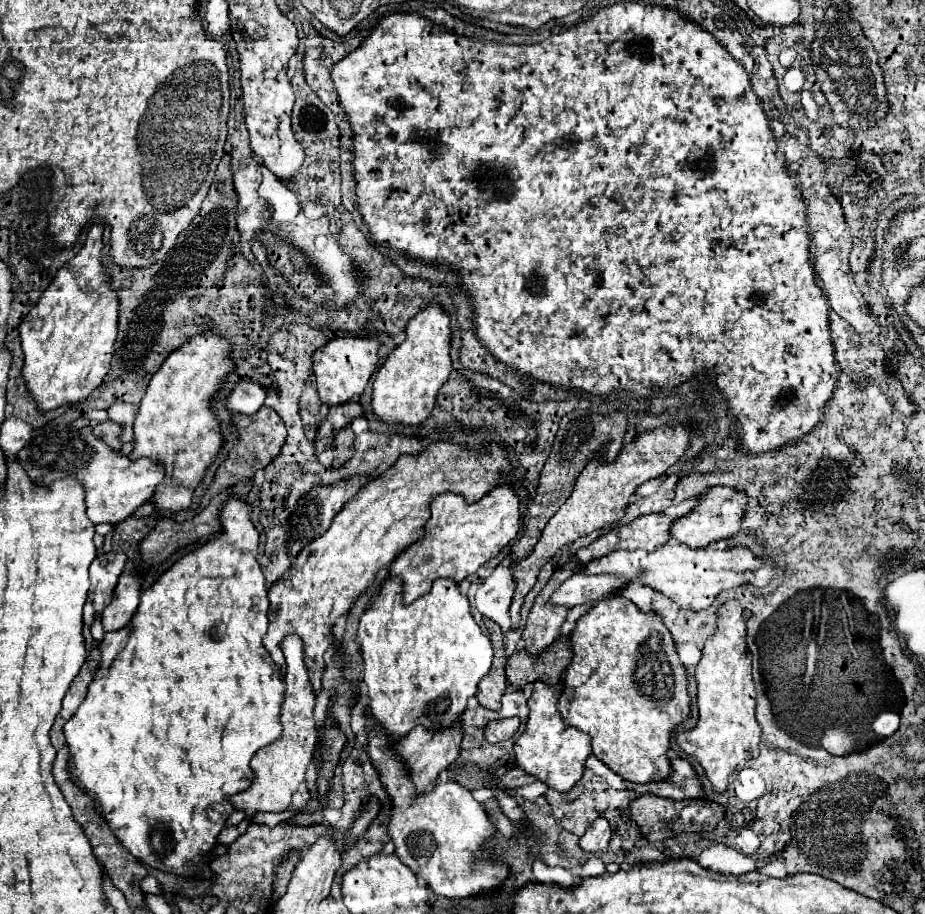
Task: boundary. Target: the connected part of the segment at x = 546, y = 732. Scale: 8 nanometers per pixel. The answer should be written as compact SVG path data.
M534 683L532 697L528 699L530 717L526 723L526 731L518 737L514 743L514 755L516 755L516 767L524 769L528 775L536 777L538 781L546 783L554 791L570 791L576 781L580 781L584 773L584 763L590 749L590 737L586 733L580 733L574 727L568 727L560 713L558 713L558 695L562 691L562 685L544 685Z

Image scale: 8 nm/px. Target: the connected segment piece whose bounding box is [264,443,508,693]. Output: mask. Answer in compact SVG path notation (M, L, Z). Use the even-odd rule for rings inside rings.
M430 443L428 449L424 453L420 453L418 457L402 455L396 461L396 465L392 465L386 473L382 473L378 479L374 479L364 489L360 489L342 507L340 515L336 515L336 519L332 521L332 527L320 539L312 541L308 547L304 547L298 553L296 563L290 565L290 569L268 591L268 599L270 599L268 621L270 621L270 625L268 625L268 633L264 635L264 647L268 649L268 653L272 655L272 661L276 661L282 671L284 671L284 655L280 651L280 643L288 635L298 635L304 643L304 655L306 655L310 683L314 687L314 693L320 693L320 679L322 679L322 673L326 669L324 655L328 655L328 651L332 649L332 625L334 625L334 621L338 617L346 615L350 611L350 607L356 603L356 599L368 587L372 587L376 573L382 567L390 565L400 553L406 551L406 547L410 547L412 543L416 543L416 539L420 539L420 535L424 533L424 527L428 523L430 501L436 499L436 495L440 495L440 493L452 491L456 495L462 495L464 501L470 505L474 501L478 501L480 497L484 497L492 487L496 487L498 475L502 471L508 471L506 453L494 443L486 445L486 449L488 449L486 453L478 453L478 451L464 447L464 445Z

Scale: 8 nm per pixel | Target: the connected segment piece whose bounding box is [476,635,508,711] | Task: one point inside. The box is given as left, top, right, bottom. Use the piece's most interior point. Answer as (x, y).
(492, 687)

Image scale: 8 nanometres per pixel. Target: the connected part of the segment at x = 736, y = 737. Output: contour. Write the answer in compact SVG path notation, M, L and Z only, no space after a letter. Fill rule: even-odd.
M726 601L718 609L718 631L706 641L694 675L698 683L698 723L694 729L682 731L676 737L678 747L696 757L696 761L704 767L706 777L710 779L716 793L724 793L728 789L728 779L742 761L754 759L760 753L760 727L754 717L756 687L750 665L752 653L746 645L742 607L738 601Z

